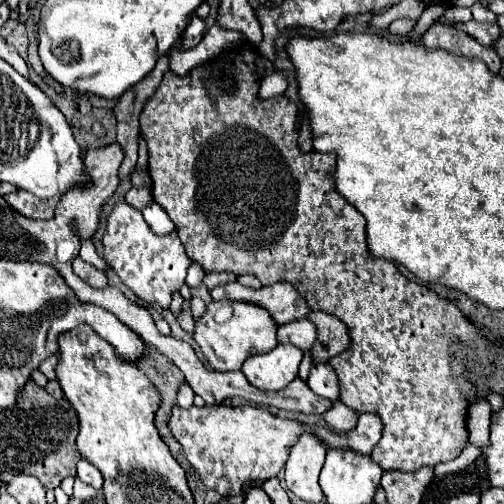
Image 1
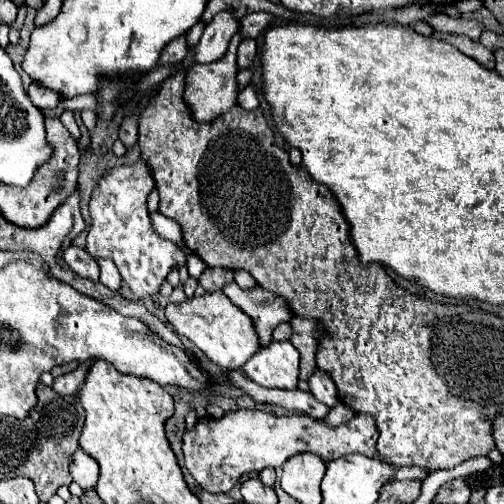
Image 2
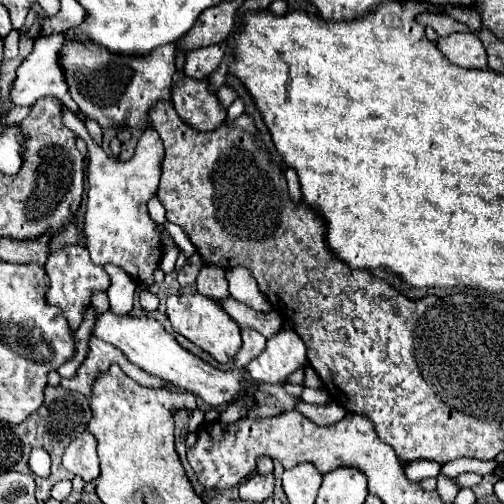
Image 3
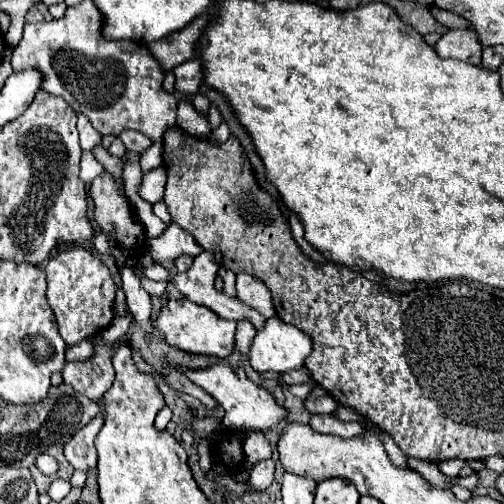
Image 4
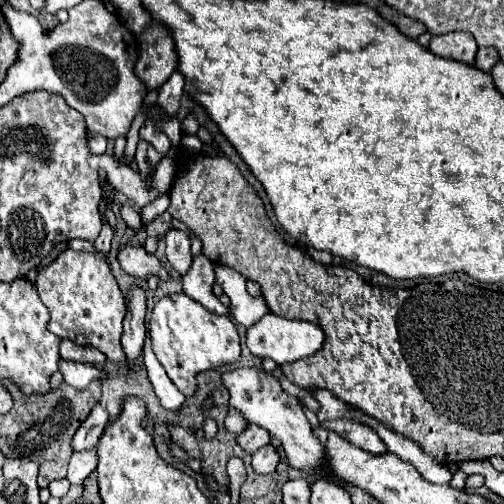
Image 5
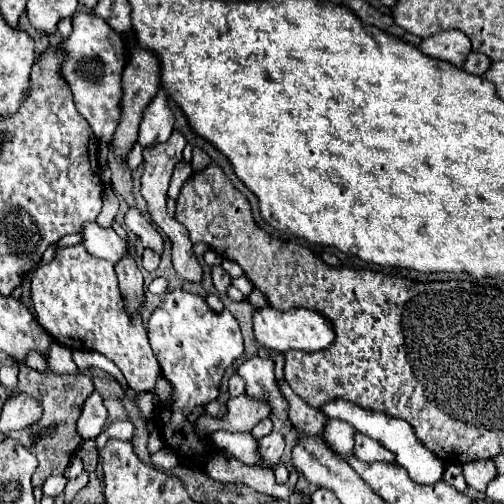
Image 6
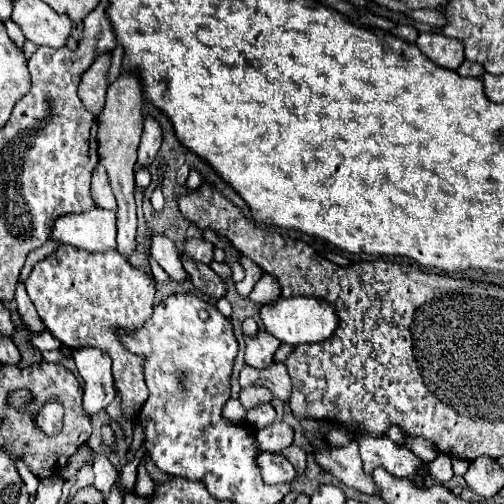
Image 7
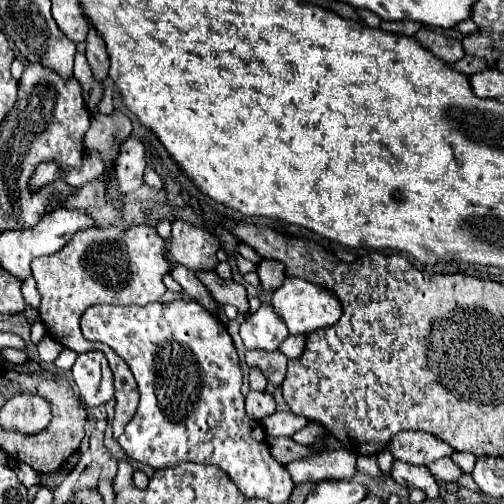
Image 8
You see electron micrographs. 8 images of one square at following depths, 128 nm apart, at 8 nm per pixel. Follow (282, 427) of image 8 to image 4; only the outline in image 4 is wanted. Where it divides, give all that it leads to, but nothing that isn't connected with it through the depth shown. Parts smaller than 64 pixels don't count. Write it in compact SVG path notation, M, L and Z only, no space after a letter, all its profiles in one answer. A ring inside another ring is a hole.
M270 458L256 462L250 470L250 482L252 482L254 490L268 488L274 482L274 462Z

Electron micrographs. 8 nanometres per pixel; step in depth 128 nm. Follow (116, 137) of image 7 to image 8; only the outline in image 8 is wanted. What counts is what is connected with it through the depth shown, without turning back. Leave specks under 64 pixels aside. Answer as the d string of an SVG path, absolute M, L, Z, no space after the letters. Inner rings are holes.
M114 112L112 116L94 114L90 118L90 128L84 134L84 146L100 148L100 152L104 152L106 168L110 168L110 162L114 160L114 156L120 148L120 146L114 146L112 140L116 140L116 134L120 134L120 138L126 140L130 136L130 132L132 132L132 124L122 112Z

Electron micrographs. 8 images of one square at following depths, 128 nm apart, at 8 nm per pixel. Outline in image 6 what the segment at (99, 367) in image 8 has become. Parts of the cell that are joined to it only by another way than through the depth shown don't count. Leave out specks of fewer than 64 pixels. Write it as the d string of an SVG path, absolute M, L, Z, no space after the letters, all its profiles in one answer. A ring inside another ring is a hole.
M94 390L86 402L84 402L84 410L82 416L78 418L78 428L80 428L80 436L84 436L84 440L88 438L96 438L102 432L102 426L108 418L108 410L102 402L102 394L98 390Z

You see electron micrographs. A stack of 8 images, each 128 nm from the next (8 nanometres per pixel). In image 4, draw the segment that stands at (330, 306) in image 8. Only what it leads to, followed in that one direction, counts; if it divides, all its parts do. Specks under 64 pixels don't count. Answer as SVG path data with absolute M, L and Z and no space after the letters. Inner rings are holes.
M272 316L256 332L248 350L248 362L258 372L286 372L302 368L310 352L312 340L306 332Z

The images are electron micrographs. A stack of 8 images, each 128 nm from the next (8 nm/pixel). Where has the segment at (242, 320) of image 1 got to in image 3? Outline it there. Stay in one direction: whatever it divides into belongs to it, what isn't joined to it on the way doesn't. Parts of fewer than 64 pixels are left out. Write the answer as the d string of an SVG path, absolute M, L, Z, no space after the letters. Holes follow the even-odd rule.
M172 294L166 300L166 314L174 328L174 332L188 338L198 348L206 350L210 356L214 356L218 362L228 364L234 354L240 350L240 328L238 324L220 308L218 302L214 302L208 296L202 294Z

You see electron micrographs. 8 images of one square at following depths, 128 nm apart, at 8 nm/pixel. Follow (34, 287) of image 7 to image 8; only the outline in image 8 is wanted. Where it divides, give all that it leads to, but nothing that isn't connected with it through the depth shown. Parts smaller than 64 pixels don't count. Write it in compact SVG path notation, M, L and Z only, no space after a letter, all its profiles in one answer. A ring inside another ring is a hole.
M182 218L172 222L172 238L166 242L158 236L154 226L142 222L132 228L120 226L100 226L100 228L84 228L78 230L70 242L50 254L38 256L32 260L32 274L42 294L40 318L48 330L48 334L66 348L82 354L84 350L100 350L110 362L114 372L114 386L116 386L116 414L112 422L114 438L124 432L124 426L132 420L138 404L136 380L124 364L124 360L106 344L90 342L80 332L80 316L92 304L138 304L146 306L148 302L156 302L164 292L164 276L170 274L172 264L184 264L194 272L214 270L218 266L216 252L222 248L220 240L206 230L204 226L194 226Z

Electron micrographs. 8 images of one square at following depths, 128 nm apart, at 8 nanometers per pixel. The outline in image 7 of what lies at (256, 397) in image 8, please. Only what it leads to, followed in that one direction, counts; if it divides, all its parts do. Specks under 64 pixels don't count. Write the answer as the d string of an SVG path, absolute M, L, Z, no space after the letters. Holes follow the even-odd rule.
M260 404L260 406L246 412L246 422L252 424L256 430L268 426L274 418L276 418L276 412L274 412L272 404Z

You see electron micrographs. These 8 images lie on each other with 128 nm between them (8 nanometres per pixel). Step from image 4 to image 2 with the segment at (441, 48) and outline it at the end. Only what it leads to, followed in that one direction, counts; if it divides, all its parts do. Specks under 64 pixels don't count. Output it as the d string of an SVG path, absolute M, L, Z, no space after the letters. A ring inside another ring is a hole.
M434 32L434 36L440 38L440 40L444 40L444 42L448 42L448 44L452 44L452 46L456 46L462 54L474 58L474 60L476 60L478 64L482 64L484 68L488 68L488 70L494 68L494 56L492 56L492 50L484 48L480 42L474 42L474 40L470 40L468 36L442 34L442 32Z

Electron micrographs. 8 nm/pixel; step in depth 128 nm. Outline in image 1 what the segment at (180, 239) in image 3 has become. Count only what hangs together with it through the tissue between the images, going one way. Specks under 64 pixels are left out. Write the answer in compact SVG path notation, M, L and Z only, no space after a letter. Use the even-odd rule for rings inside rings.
M150 202L142 212L144 212L144 218L146 218L146 222L148 222L148 226L150 226L150 230L154 234L162 234L164 236L164 234L176 230L174 222L168 218L168 214L156 202Z

